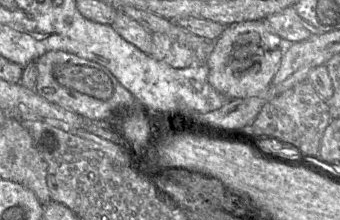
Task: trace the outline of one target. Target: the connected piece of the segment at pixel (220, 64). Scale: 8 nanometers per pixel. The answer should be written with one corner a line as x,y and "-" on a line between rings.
263,20
231,24
215,41
208,58
209,83
230,99
258,96
267,89
277,73
288,44

